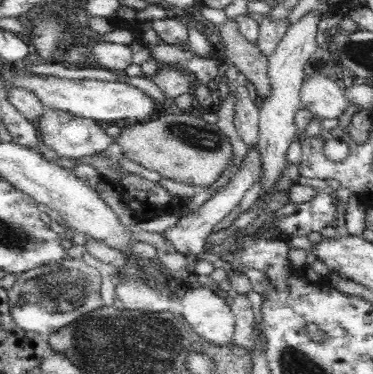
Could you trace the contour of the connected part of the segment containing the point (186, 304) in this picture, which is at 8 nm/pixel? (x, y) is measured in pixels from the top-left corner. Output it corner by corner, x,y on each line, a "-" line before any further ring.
200,286
186,291
180,302
183,307
180,317
194,330
195,334
216,346
233,345
231,340
235,332
235,319
231,306
228,306
224,299
224,294
220,291

